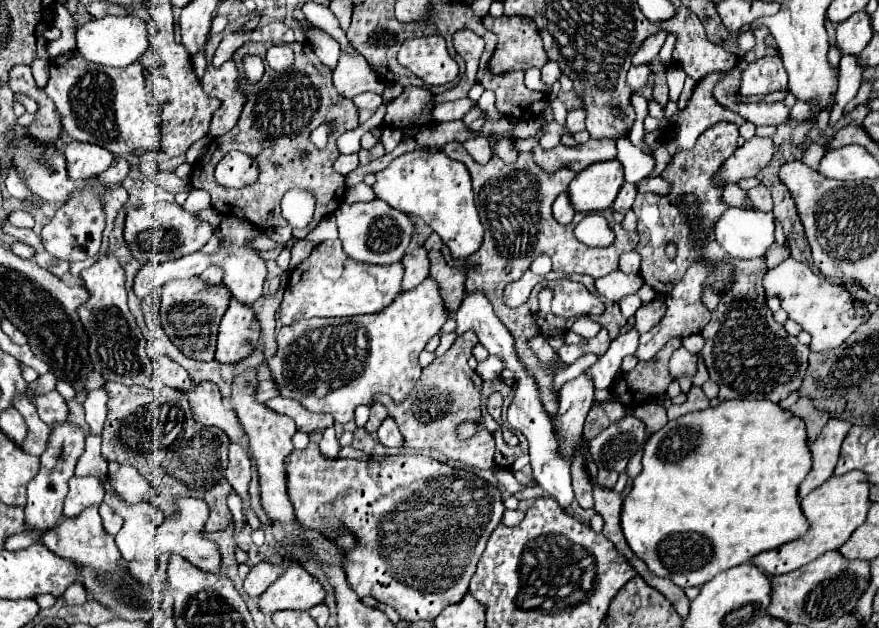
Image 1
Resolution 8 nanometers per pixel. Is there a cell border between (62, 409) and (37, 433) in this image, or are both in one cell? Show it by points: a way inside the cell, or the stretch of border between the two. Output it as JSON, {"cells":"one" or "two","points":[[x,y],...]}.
{"cells":"two","points":[[29,399],[32,401],[33,407],[36,407],[38,416],[51,427]]}

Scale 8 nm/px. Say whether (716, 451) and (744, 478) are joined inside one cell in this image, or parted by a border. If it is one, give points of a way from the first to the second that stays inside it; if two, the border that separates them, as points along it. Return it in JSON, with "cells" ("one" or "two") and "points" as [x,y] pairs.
{"cells":"one","points":[[732,463]]}

